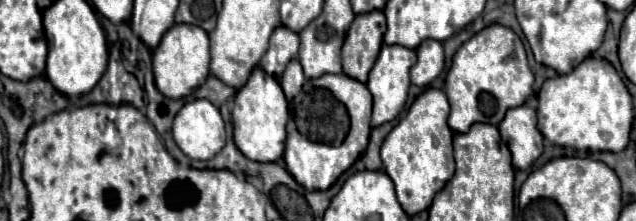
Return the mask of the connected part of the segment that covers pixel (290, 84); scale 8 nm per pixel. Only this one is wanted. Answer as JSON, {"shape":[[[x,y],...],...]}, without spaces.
{"shape":[[[291,60],[287,64],[287,70],[279,82],[281,82],[281,88],[287,96],[287,100],[291,100],[293,96],[297,96],[297,92],[301,92],[301,84],[305,82],[305,76],[303,76],[303,68],[301,68],[299,60]]]}

